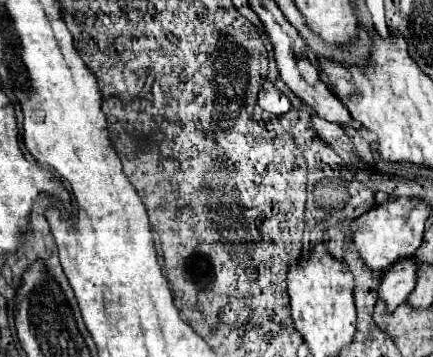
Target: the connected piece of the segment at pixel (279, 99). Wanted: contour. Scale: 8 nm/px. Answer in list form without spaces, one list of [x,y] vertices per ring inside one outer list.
[[[264,83],[262,85],[262,89],[258,93],[258,105],[264,111],[276,115],[276,117],[280,117],[280,115],[290,111],[290,99],[282,91],[278,91],[272,83]]]

